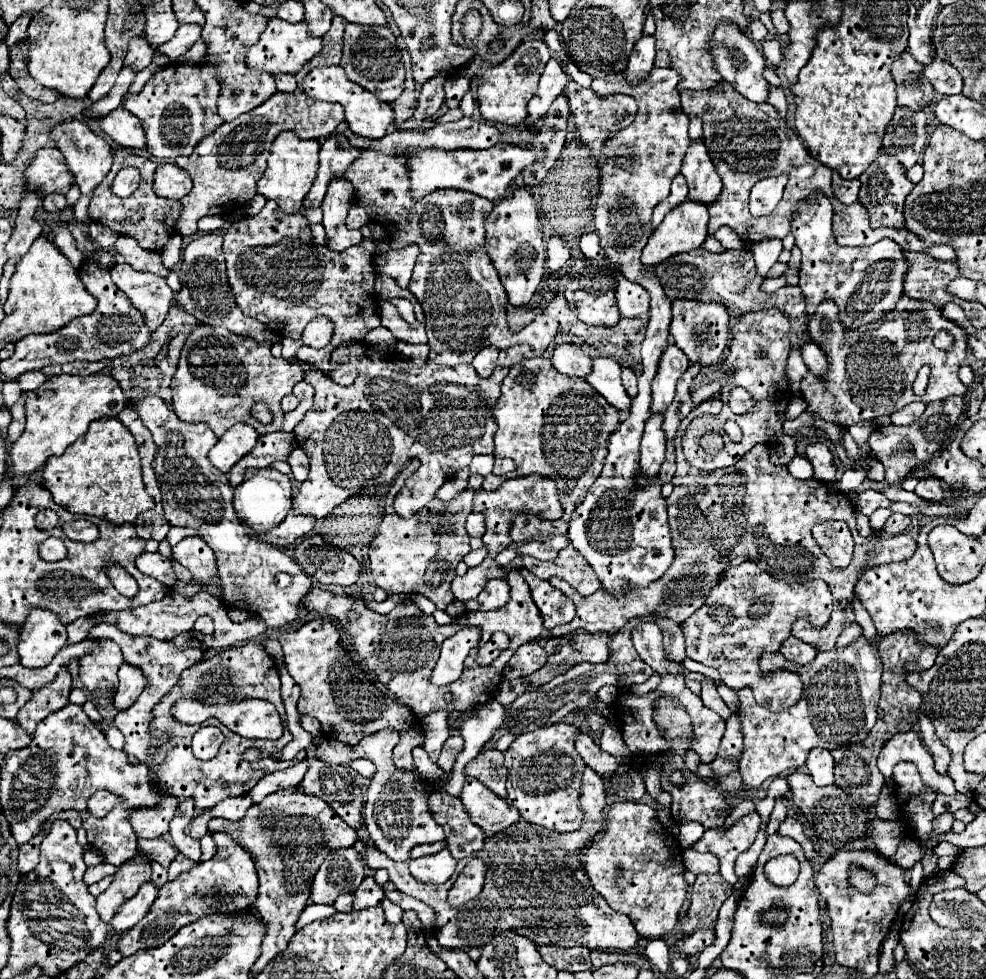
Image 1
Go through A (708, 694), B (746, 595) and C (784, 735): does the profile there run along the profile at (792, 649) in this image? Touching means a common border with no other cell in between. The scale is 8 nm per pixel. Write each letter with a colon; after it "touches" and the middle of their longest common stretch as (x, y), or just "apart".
A: apart
B: touches (782, 643)
C: touches (794, 662)

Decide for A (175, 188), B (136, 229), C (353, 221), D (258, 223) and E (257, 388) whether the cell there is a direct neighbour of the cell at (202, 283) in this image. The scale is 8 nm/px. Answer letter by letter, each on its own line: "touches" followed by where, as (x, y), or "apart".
A: apart
B: apart
C: apart
D: touches (235, 296)
E: touches (234, 333)

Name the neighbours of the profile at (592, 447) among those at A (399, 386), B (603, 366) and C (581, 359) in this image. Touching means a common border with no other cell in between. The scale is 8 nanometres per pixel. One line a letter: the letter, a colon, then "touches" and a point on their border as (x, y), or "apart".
A: touches (499, 398)
B: touches (601, 395)
C: touches (564, 373)

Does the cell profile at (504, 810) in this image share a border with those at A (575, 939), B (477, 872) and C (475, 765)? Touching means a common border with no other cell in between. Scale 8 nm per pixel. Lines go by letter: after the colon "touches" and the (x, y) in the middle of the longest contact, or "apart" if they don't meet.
A: touches (503, 830)
B: apart
C: touches (486, 787)

